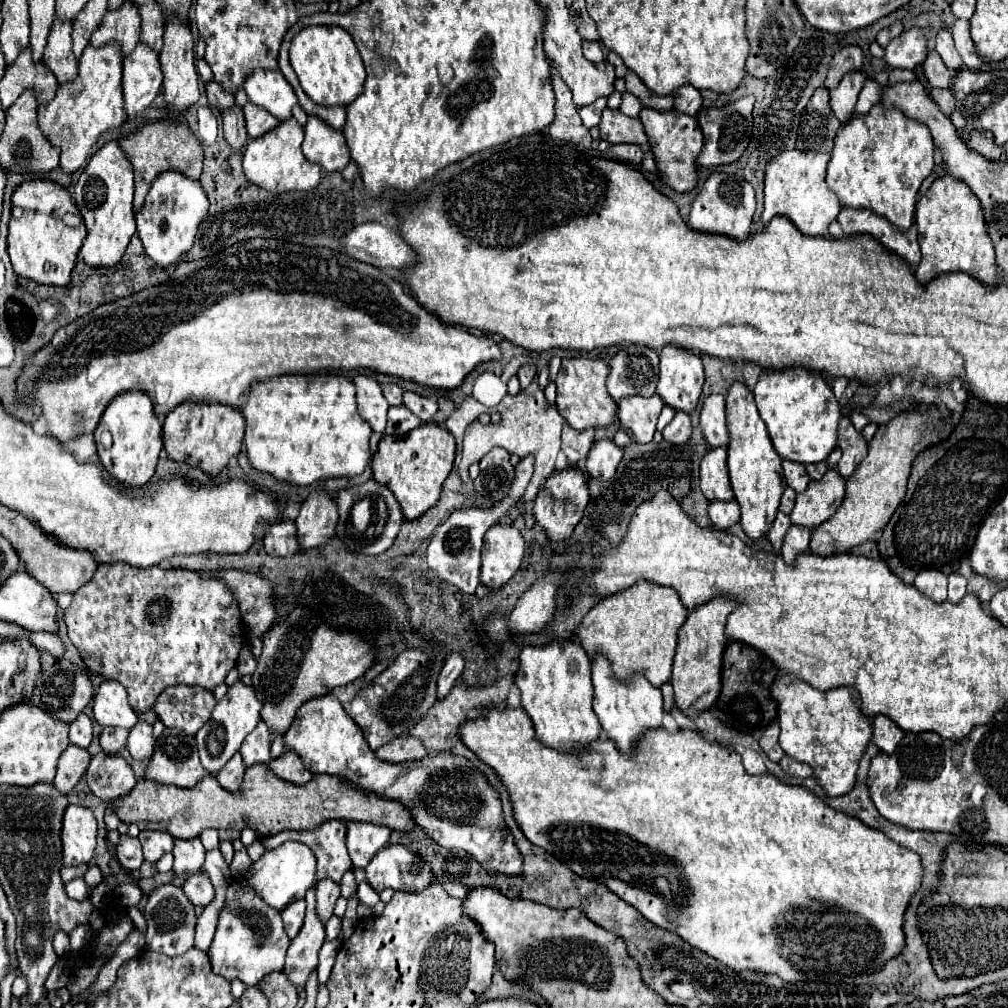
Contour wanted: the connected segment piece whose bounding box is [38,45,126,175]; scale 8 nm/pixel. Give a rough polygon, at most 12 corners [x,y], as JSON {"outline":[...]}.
{"outline":[[88,45],[78,77],[38,107],[60,167],[84,169],[126,121],[118,45]]}

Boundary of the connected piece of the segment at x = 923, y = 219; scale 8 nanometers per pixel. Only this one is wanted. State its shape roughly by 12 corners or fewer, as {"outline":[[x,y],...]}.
{"outline":[[950,175],[916,203],[916,279],[996,283],[982,207]]}

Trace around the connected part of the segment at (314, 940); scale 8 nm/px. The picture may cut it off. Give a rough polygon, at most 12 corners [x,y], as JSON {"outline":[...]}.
{"outline":[[314,889],[306,891],[306,919],[286,955],[286,975],[304,985],[318,967],[324,925]]}

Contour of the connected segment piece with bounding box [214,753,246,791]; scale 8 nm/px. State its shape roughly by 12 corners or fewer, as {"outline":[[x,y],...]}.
{"outline":[[236,753],[214,777],[226,791],[238,791],[246,765]]}

